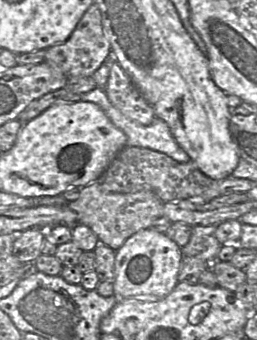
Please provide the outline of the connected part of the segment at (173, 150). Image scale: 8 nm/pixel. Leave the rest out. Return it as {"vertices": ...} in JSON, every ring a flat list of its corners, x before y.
{"vertices":[[95,88,82,94,82,101,92,102,102,108,112,123,127,136,128,147,141,147,164,153,179,163,191,161,181,148,165,121,156,117,150,125,141,125,125,117,107,97,103,88]]}

